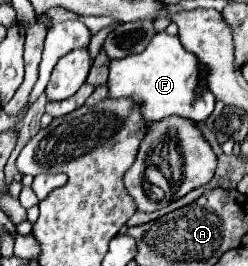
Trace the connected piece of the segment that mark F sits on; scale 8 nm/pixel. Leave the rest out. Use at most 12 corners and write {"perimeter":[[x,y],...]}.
{"perimeter":[[156,33],[110,61],[108,97],[146,121],[206,121],[214,95],[194,97],[198,57]]}

